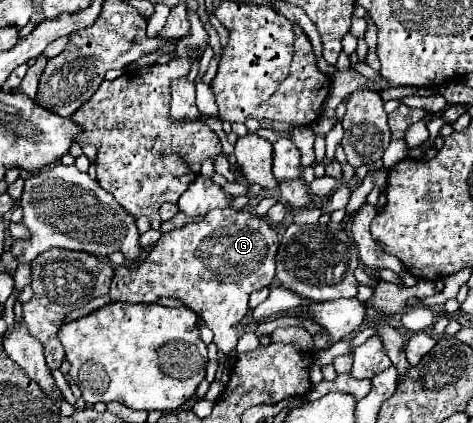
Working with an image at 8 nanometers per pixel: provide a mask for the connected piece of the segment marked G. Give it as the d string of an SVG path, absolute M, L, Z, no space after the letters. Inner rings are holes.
M214 210L198 224L186 224L178 230L164 234L154 248L146 254L146 258L138 266L116 268L110 298L120 302L156 302L158 298L180 298L184 306L194 310L198 318L214 332L214 344L228 358L230 364L236 362L236 356L230 352L236 348L238 330L234 328L248 314L248 296L254 290L270 286L274 282L276 272L276 252L278 252L278 232L264 218L258 218L244 210Z

